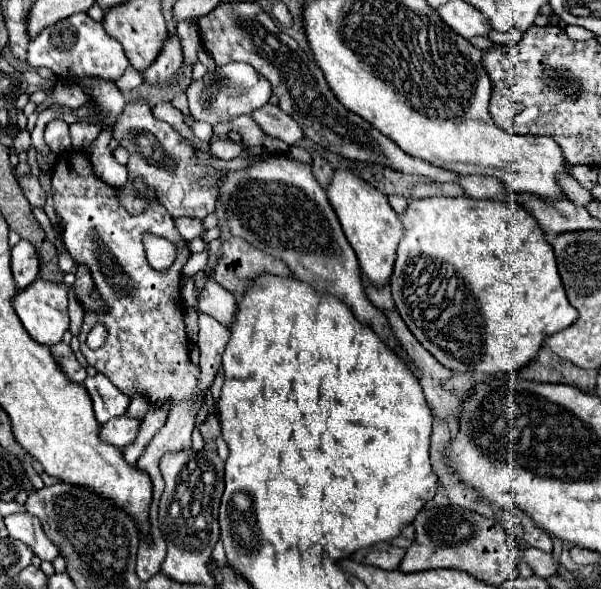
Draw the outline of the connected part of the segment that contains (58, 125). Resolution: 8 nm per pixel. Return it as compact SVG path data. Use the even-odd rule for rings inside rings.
M55 119L47 123L45 127L45 143L53 153L63 153L71 149L71 139L69 139L69 125L61 119Z

